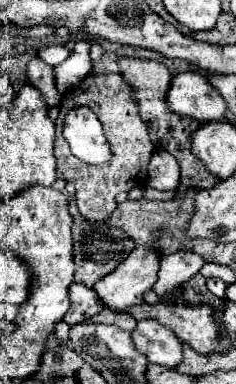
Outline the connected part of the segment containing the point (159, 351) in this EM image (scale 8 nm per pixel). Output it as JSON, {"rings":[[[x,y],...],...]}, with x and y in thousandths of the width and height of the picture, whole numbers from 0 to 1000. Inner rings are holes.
{"rings":[[[640,828],[589,833],[555,865],[572,906],[623,927],[631,943],[742,958],[767,943],[767,891],[742,865]]]}

